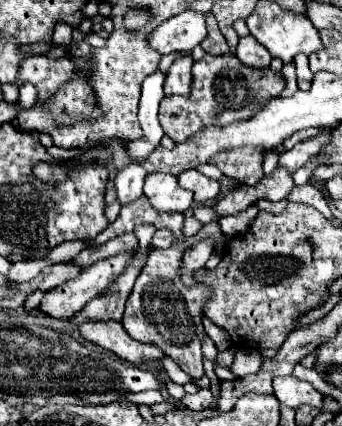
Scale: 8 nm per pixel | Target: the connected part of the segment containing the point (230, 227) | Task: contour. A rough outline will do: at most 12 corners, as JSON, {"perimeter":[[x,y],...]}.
{"perimeter":[[250,206],[238,214],[221,217],[224,235],[248,230],[258,208]]}

